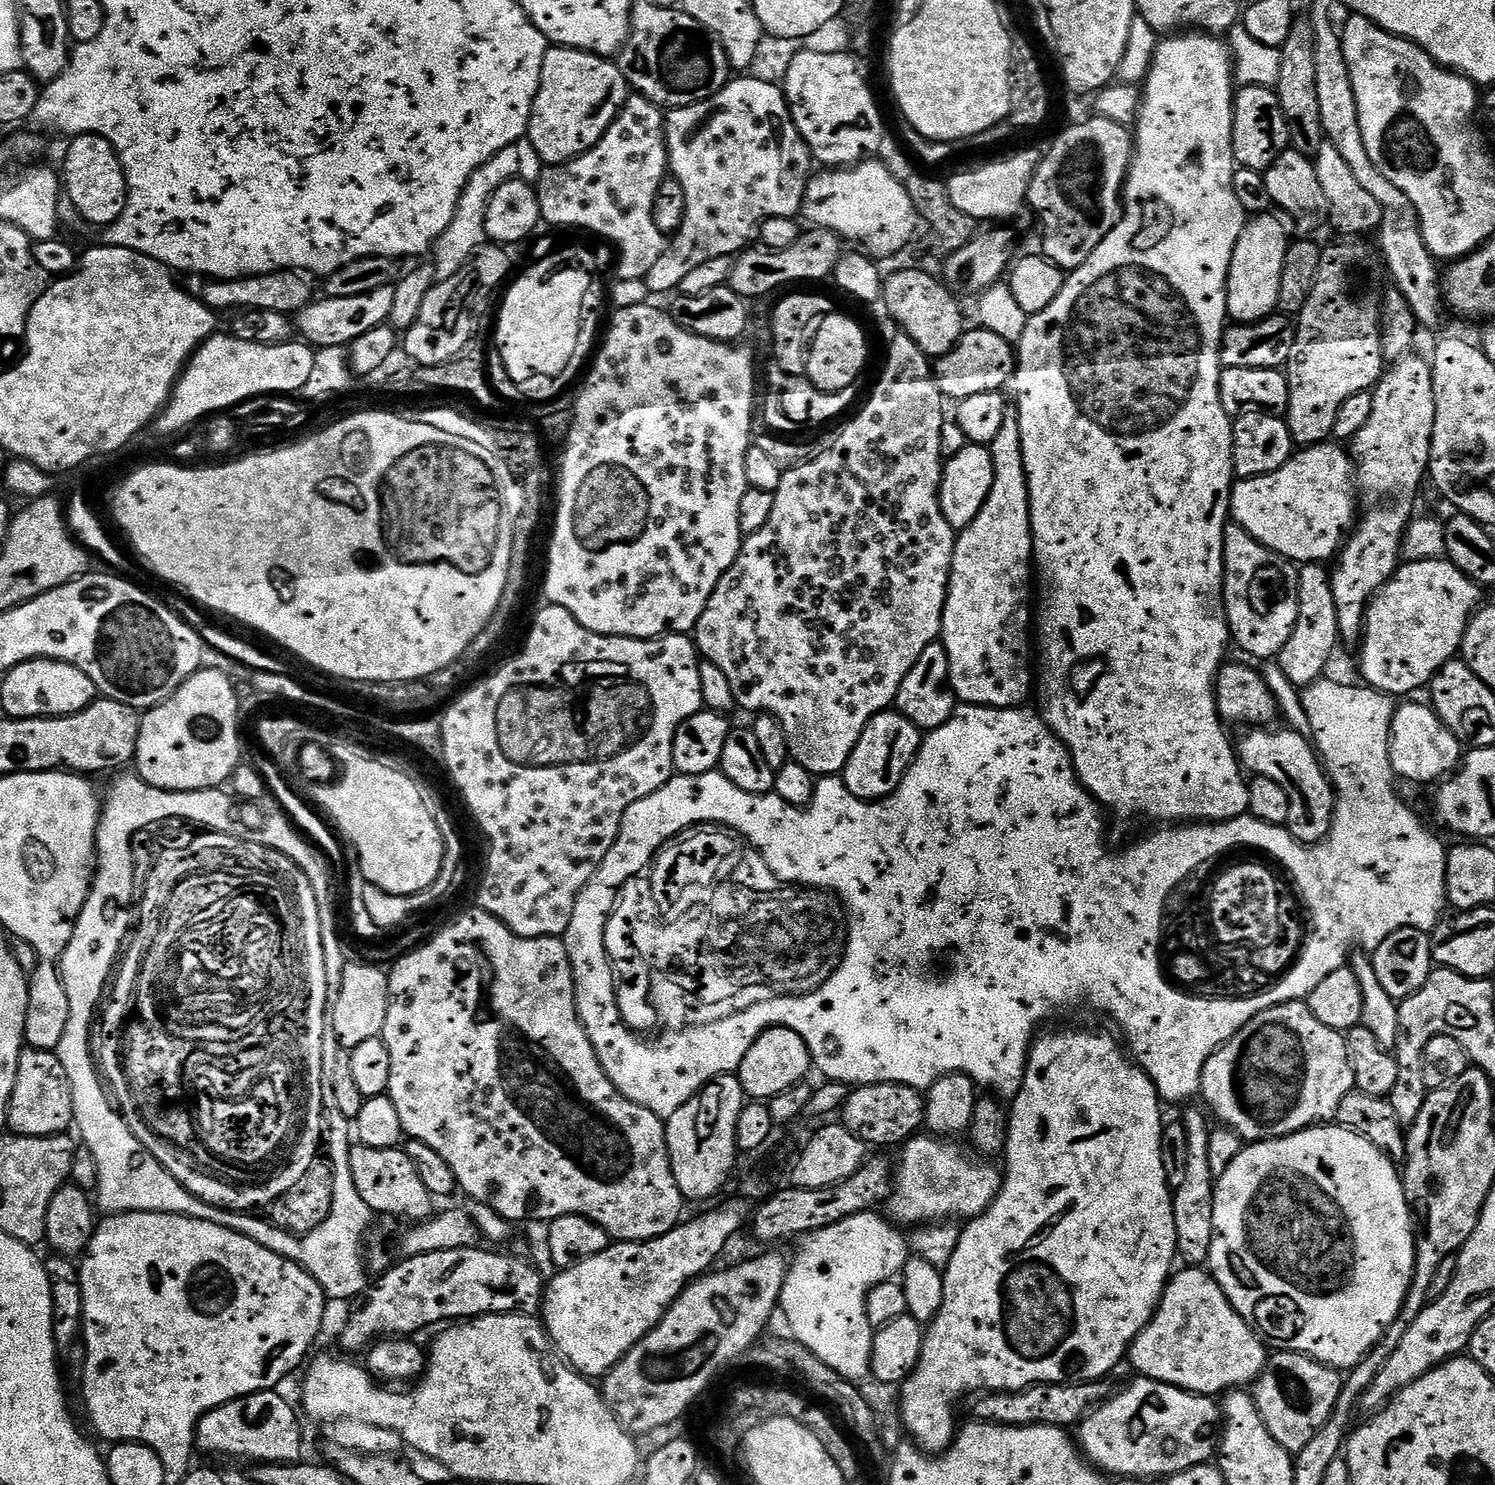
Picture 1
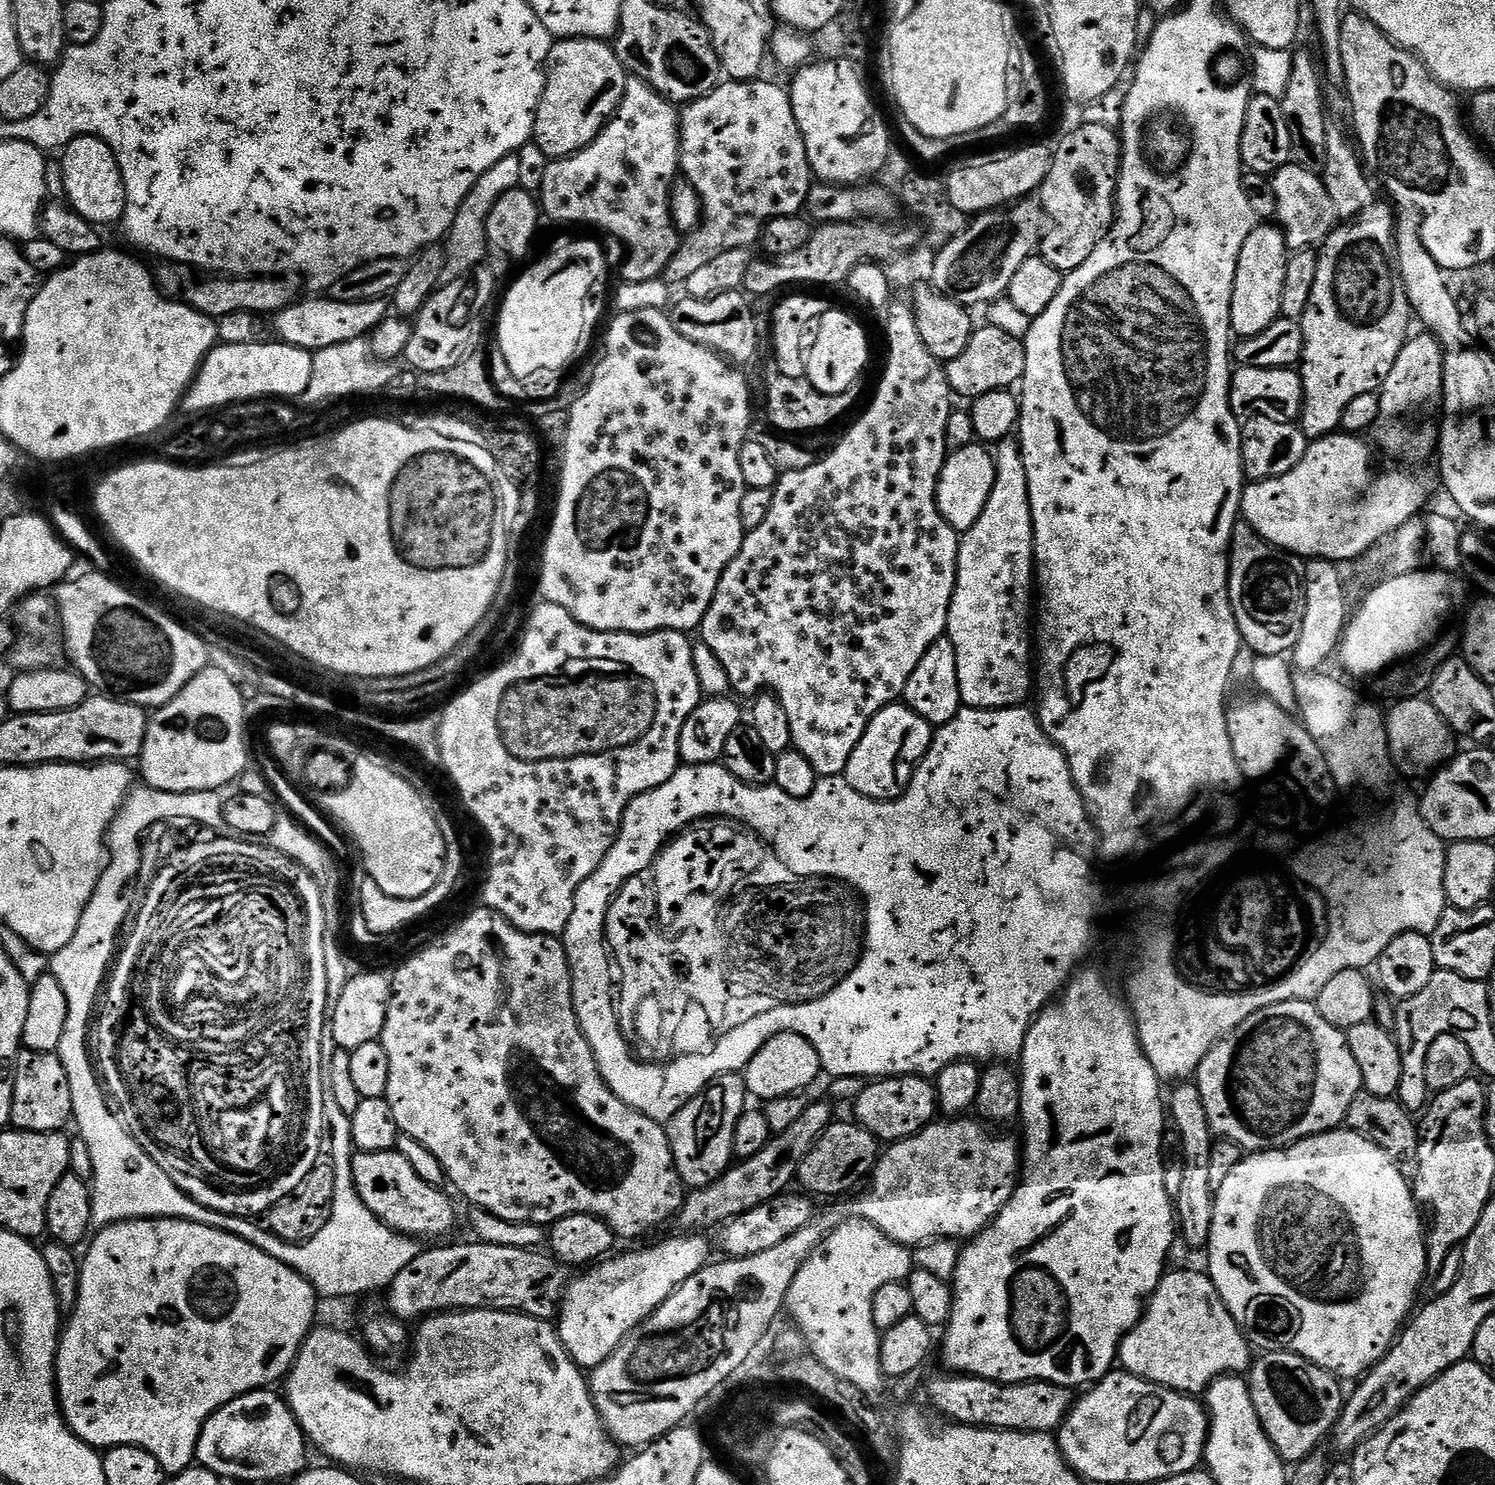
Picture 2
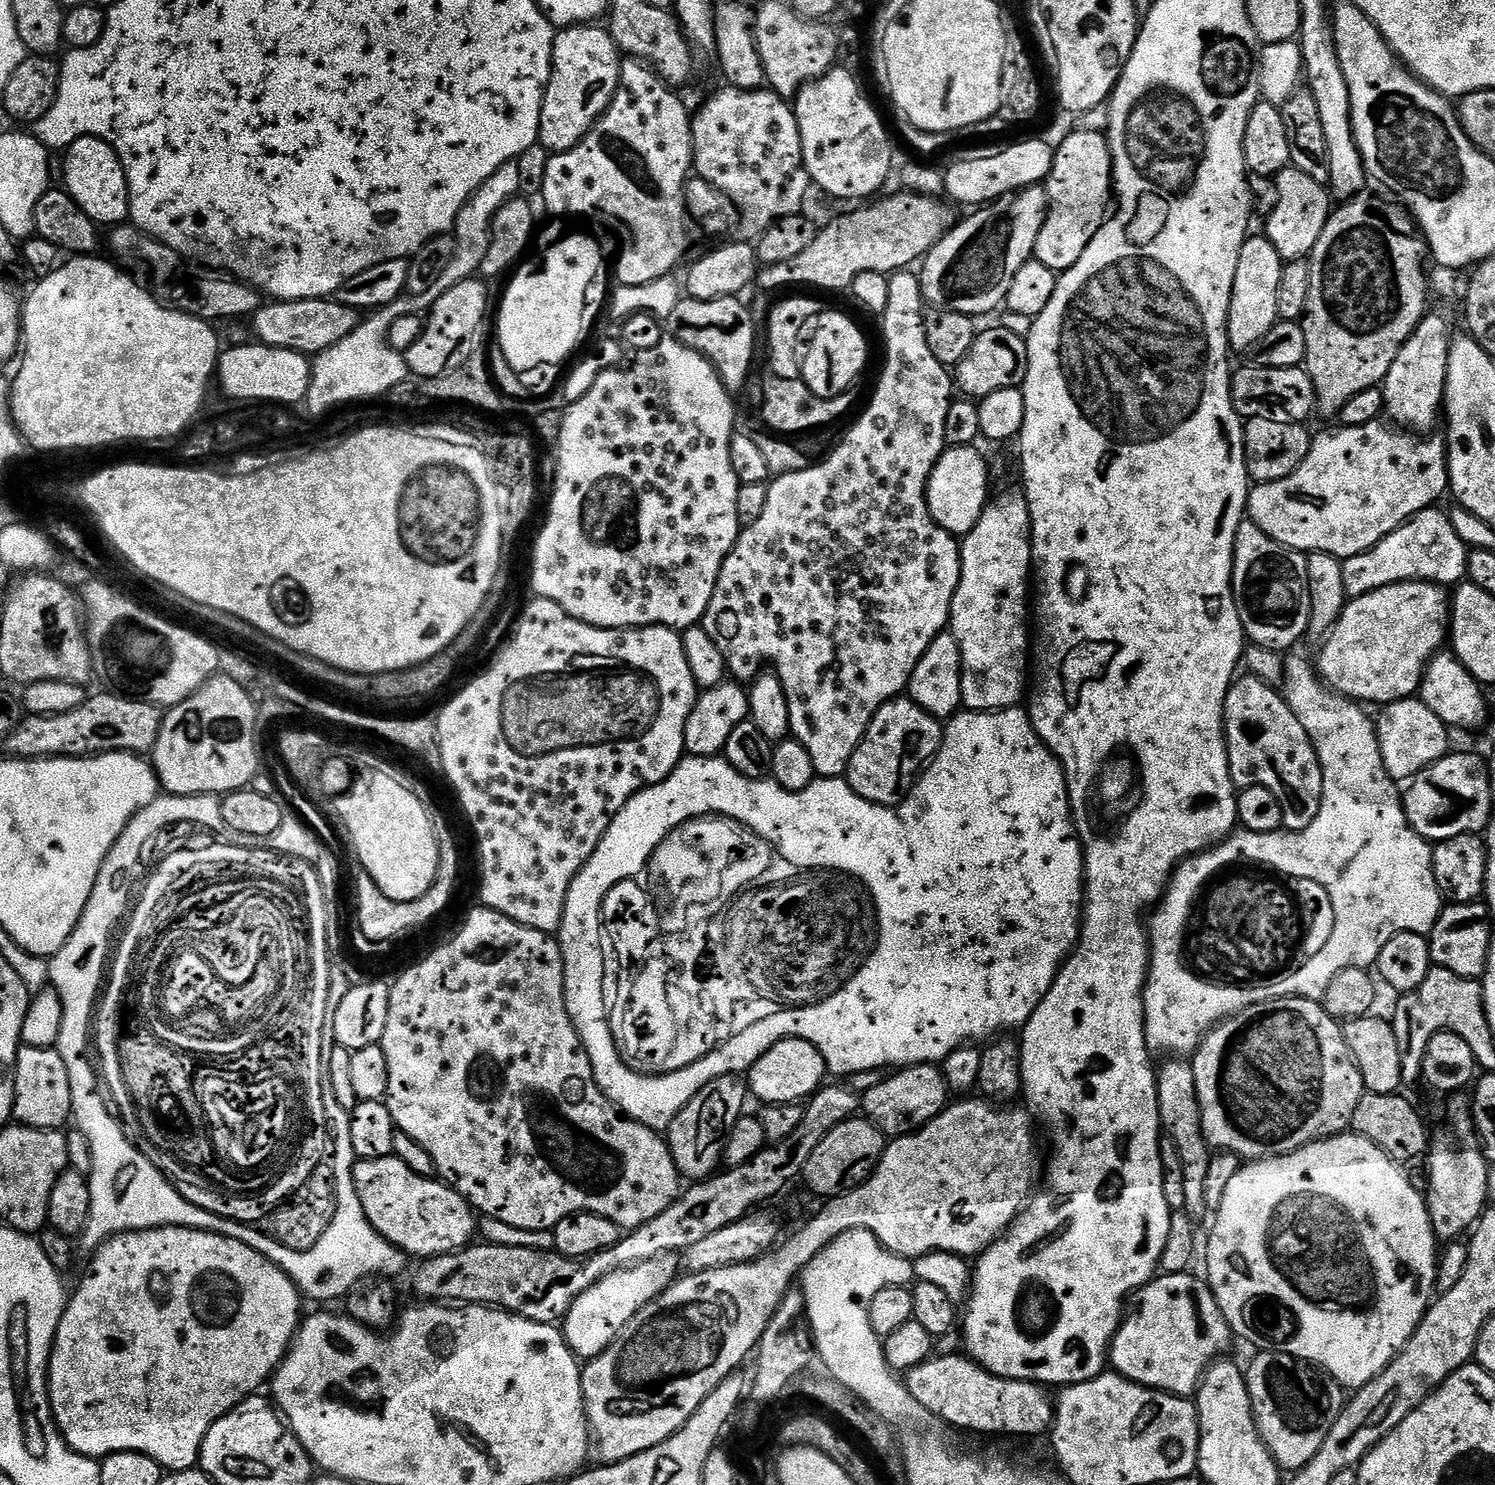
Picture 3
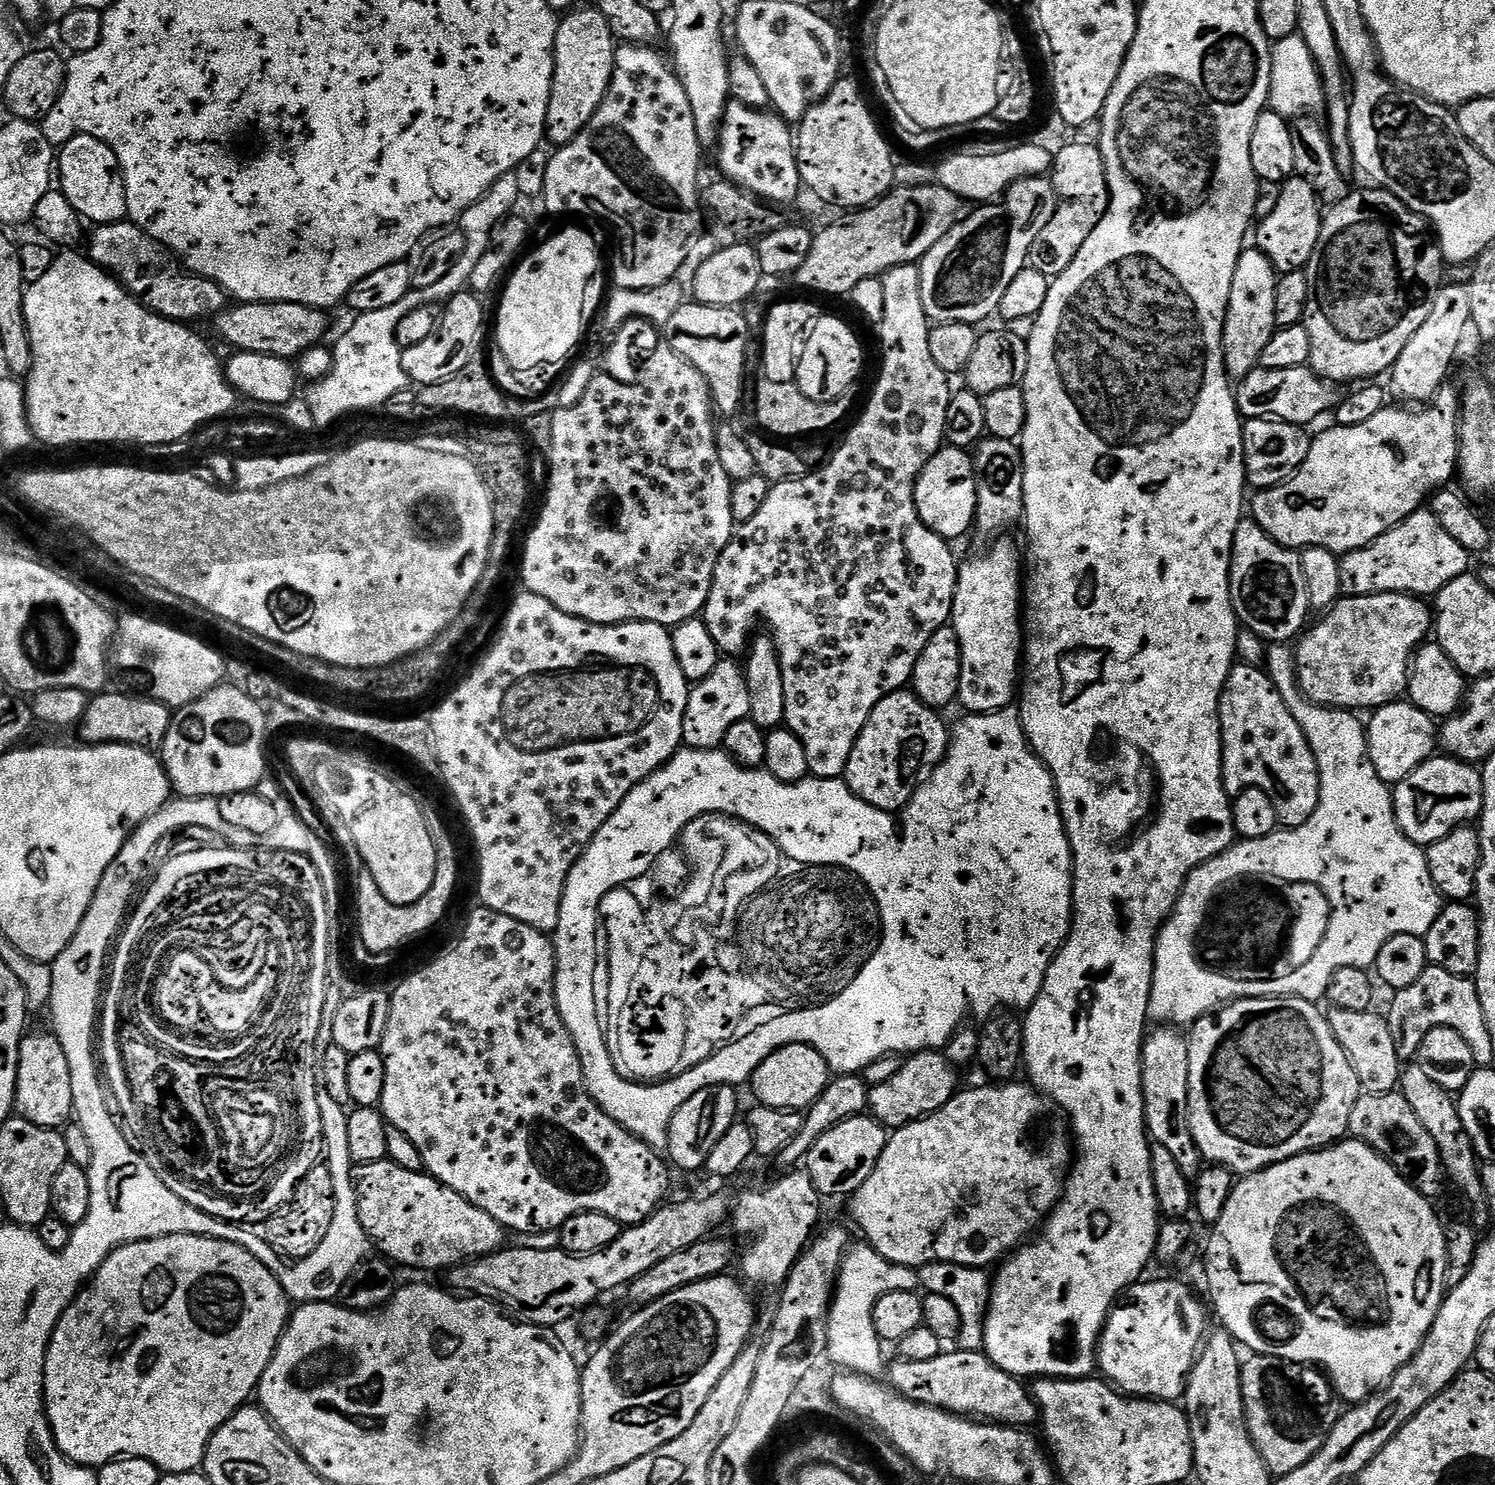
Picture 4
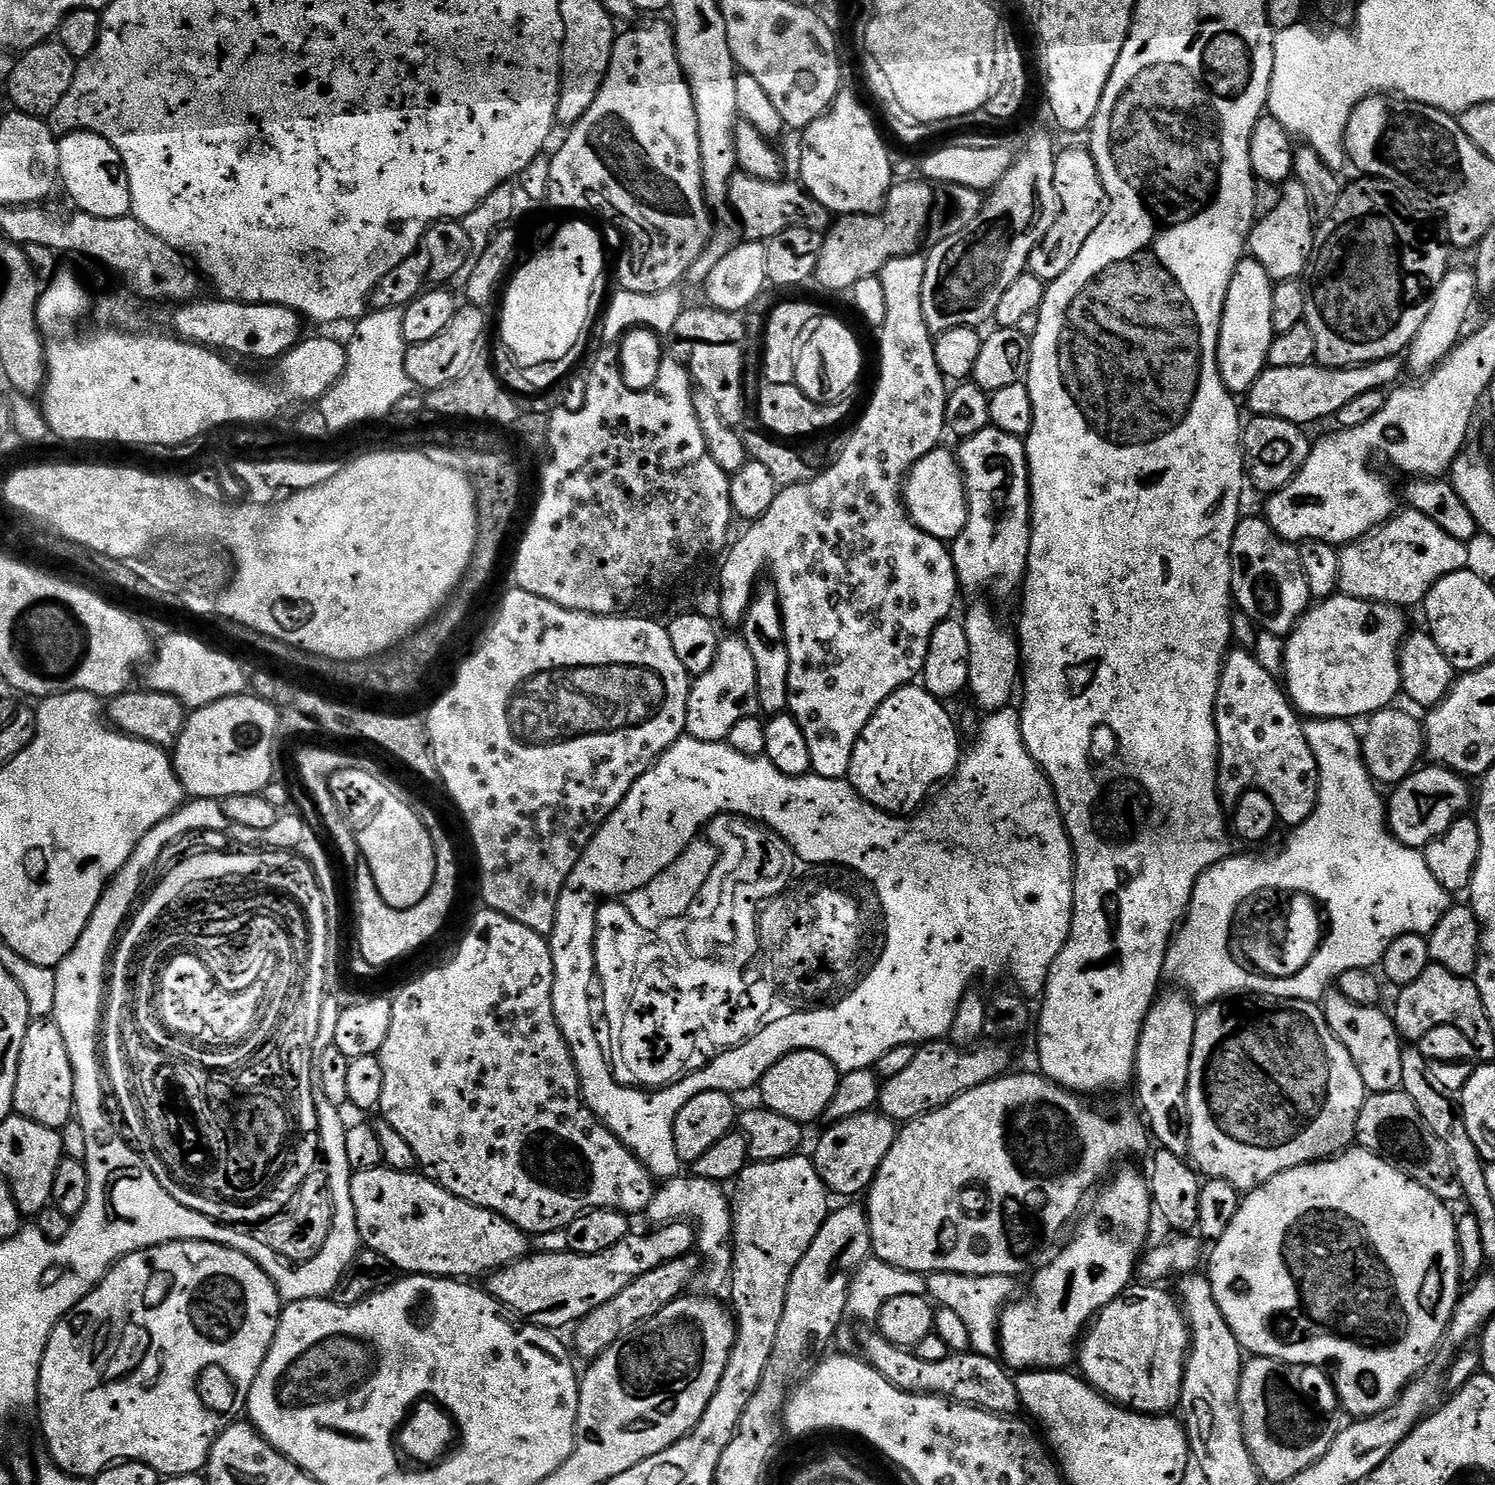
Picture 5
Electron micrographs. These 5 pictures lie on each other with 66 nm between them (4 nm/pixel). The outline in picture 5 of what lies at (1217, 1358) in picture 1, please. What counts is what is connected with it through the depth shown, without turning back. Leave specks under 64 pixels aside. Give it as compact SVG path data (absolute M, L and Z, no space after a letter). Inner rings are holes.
M1136 1282L1115 1296L1096 1313L1078 1344L1079 1375L1113 1404L1134 1412L1168 1414L1179 1405L1184 1385L1184 1366L1190 1351L1190 1329L1177 1297L1163 1292L1163 1287Z

